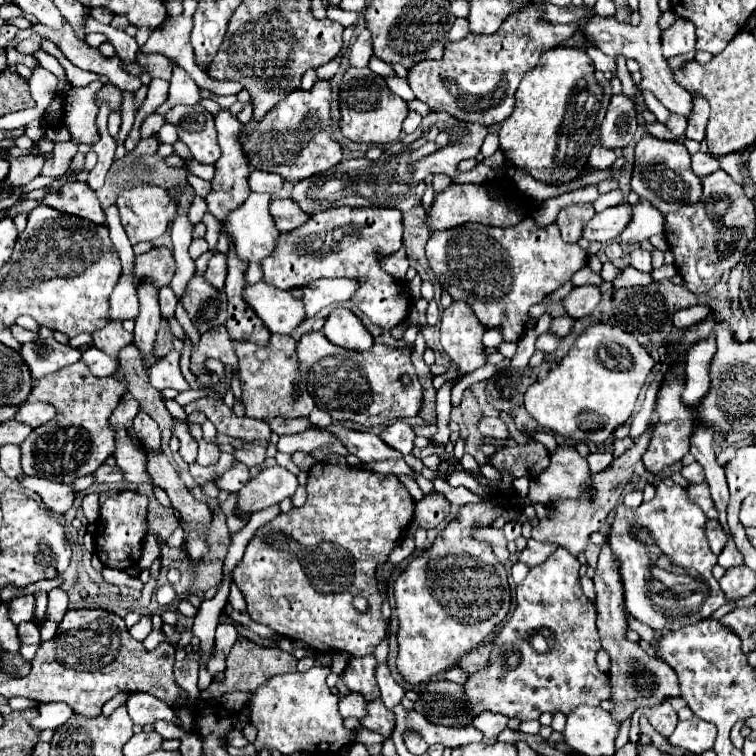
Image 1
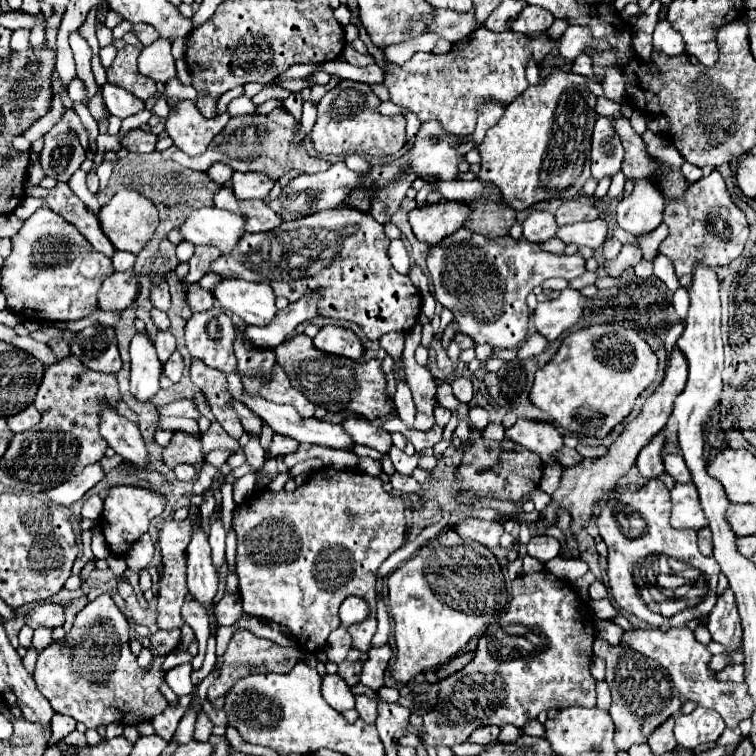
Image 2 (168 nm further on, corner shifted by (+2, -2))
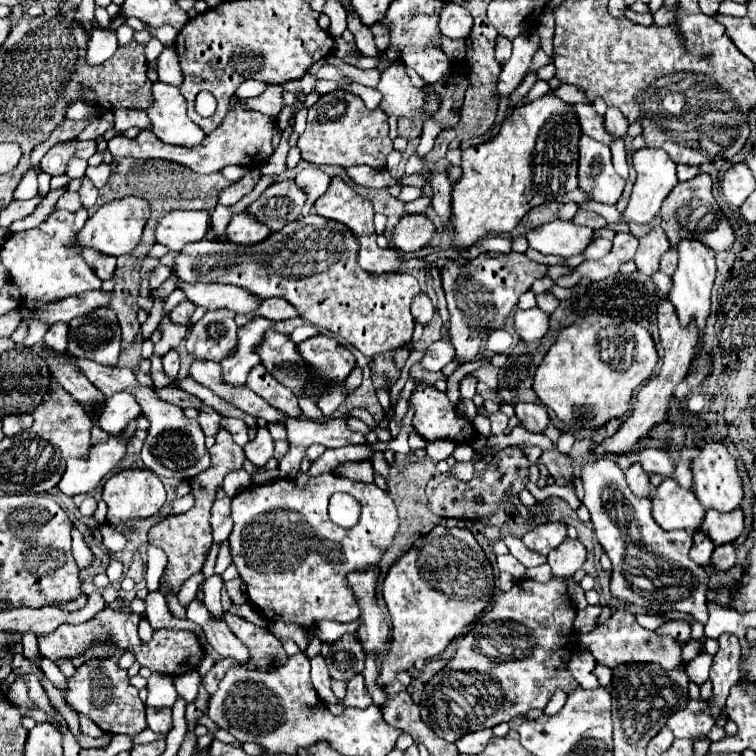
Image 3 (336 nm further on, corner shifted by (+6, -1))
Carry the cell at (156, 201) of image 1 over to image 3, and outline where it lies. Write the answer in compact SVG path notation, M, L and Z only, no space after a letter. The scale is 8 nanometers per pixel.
M123 197L123 199L113 199L105 205L101 205L85 223L85 227L77 233L77 243L81 247L93 247L99 249L101 253L107 255L125 255L131 253L135 249L135 245L139 245L141 235L143 235L143 227L147 223L147 217L151 215L151 205L147 205L147 201L143 201L141 197Z

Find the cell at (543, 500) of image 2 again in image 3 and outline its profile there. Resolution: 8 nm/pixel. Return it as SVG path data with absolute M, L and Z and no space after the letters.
M567 537L559 547L555 547L555 549L549 553L549 565L551 565L553 575L555 575L555 579L553 579L551 583L537 583L537 581L533 581L533 579L519 579L519 581L511 587L511 591L499 593L497 601L477 619L475 627L473 627L469 633L463 635L461 645L459 645L455 657L425 685L425 701L421 701L421 717L423 717L423 721L435 731L437 737L441 737L441 739L445 739L445 741L449 741L449 743L455 743L459 737L463 737L463 735L467 735L467 733L471 733L471 731L479 731L479 729L487 729L487 727L491 729L491 727L495 727L495 725L499 725L499 723L507 723L507 721L511 721L511 719L517 717L517 715L525 715L529 709L543 709L557 689L561 689L561 691L565 691L565 693L571 693L571 689L579 689L579 683L573 679L571 671L567 669L569 659L571 659L571 653L573 653L575 649L579 649L579 639L573 639L573 635L575 635L575 629L573 629L575 605L571 603L571 599L569 599L569 595L567 595L567 591L565 591L565 587L563 587L563 579L565 579L565 577L571 577L577 569L581 569L583 563L585 563L585 547L581 545L579 539L573 541L573 539Z

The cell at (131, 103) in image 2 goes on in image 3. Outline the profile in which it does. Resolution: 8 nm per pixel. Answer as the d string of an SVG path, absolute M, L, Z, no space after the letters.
M113 109L113 115L115 115L115 127L113 127L113 131L109 131L109 133L105 133L103 137L109 141L111 137L115 137L117 135L117 131L125 131L125 129L129 129L129 127L141 127L141 129L147 129L147 127L151 127L149 123L149 117L147 117L147 113L145 111L135 111L135 109Z

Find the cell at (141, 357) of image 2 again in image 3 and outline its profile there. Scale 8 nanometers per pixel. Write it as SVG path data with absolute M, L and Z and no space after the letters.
M119 391L111 397L107 397L105 411L99 417L99 427L107 431L109 435L117 435L131 419L135 419L141 413L139 403L135 397L127 391Z

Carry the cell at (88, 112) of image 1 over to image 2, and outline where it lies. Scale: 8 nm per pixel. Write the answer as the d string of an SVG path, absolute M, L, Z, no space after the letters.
M73 32L69 36L69 44L71 44L71 50L75 54L77 76L87 84L89 98L93 98L95 92L97 92L97 86L95 86L95 78L93 78L93 72L91 72L91 46L87 44L87 40L79 32Z

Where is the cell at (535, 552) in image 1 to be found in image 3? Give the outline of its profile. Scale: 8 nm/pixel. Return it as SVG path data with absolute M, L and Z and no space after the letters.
M543 523L543 525L537 525L535 529L531 529L523 537L523 543L525 543L525 547L529 547L541 555L547 555L565 537L567 537L567 527L563 523Z

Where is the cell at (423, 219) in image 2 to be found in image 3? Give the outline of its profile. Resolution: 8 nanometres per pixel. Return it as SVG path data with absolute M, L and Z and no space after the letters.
M405 215L393 227L393 247L415 253L433 239L435 225L427 215Z

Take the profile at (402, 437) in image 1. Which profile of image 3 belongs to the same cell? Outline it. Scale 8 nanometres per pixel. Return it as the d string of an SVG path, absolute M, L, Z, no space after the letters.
M329 417L323 421L313 419L287 419L287 437L289 451L279 461L281 477L293 479L299 473L299 463L305 455L305 449L313 443L321 443L325 447L345 447L345 445L365 445L365 437L357 431L351 431L345 417Z

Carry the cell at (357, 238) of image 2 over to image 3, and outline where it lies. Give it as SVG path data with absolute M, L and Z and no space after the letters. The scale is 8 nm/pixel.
M313 213L255 245L235 245L227 239L203 239L187 245L175 259L173 271L187 283L233 283L247 287L259 299L283 297L297 309L299 317L339 333L365 357L409 345L415 327L409 307L419 295L419 283L409 274L367 273L359 267L357 255L357 239L345 225Z

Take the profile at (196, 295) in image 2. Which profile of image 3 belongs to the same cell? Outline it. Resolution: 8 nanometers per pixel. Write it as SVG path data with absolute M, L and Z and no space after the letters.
M181 301L181 303L169 313L169 319L171 319L173 323L187 323L193 311L195 311L195 305L191 305L191 301Z

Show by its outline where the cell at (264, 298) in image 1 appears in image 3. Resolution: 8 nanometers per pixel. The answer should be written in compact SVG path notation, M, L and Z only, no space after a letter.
M179 283L187 299L205 309L231 309L237 315L257 313L261 301L255 299L247 289L235 285L215 285L215 283Z

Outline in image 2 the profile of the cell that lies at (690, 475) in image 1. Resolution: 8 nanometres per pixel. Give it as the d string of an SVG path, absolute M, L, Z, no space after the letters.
M663 454L663 466L665 466L665 472L669 476L673 476L677 482L689 482L691 480L691 474L689 474L681 454Z

